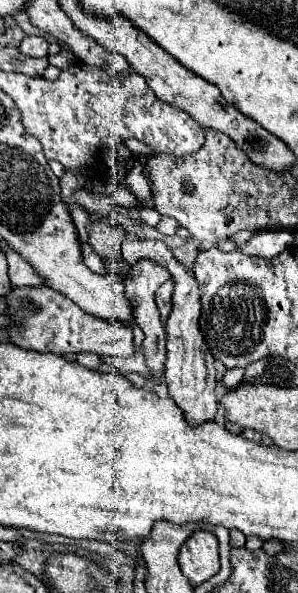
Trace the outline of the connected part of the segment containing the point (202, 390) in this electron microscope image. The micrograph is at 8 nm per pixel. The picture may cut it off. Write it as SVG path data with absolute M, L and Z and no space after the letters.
M132 239L122 243L122 259L126 265L134 265L138 259L150 259L160 265L164 265L172 273L174 281L174 295L172 295L172 313L166 321L166 335L168 335L168 355L166 355L166 385L170 397L176 401L176 405L184 411L188 417L188 423L202 423L202 421L214 421L216 415L216 369L212 353L208 351L204 337L198 329L198 317L200 317L200 287L192 273L188 273L186 267L182 267L172 251L160 240Z

